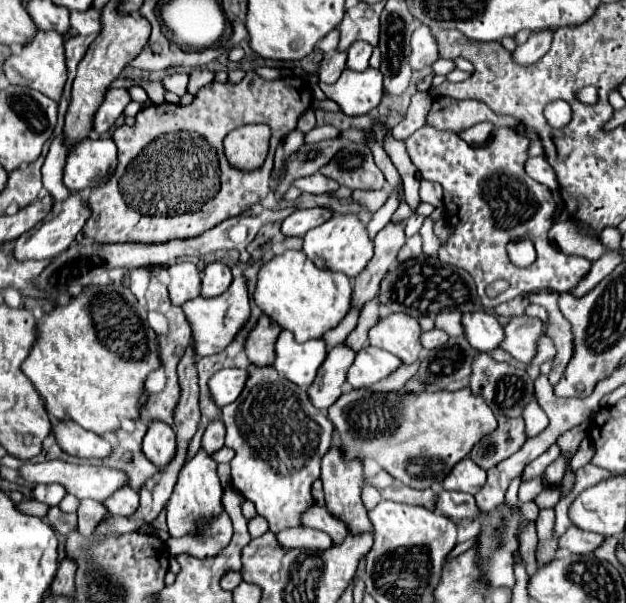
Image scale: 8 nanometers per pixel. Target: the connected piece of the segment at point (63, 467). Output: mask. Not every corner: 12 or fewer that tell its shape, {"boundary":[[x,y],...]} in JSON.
{"boundary":[[63,460],[23,464],[29,484],[61,484],[69,494],[103,502],[125,474]]}

